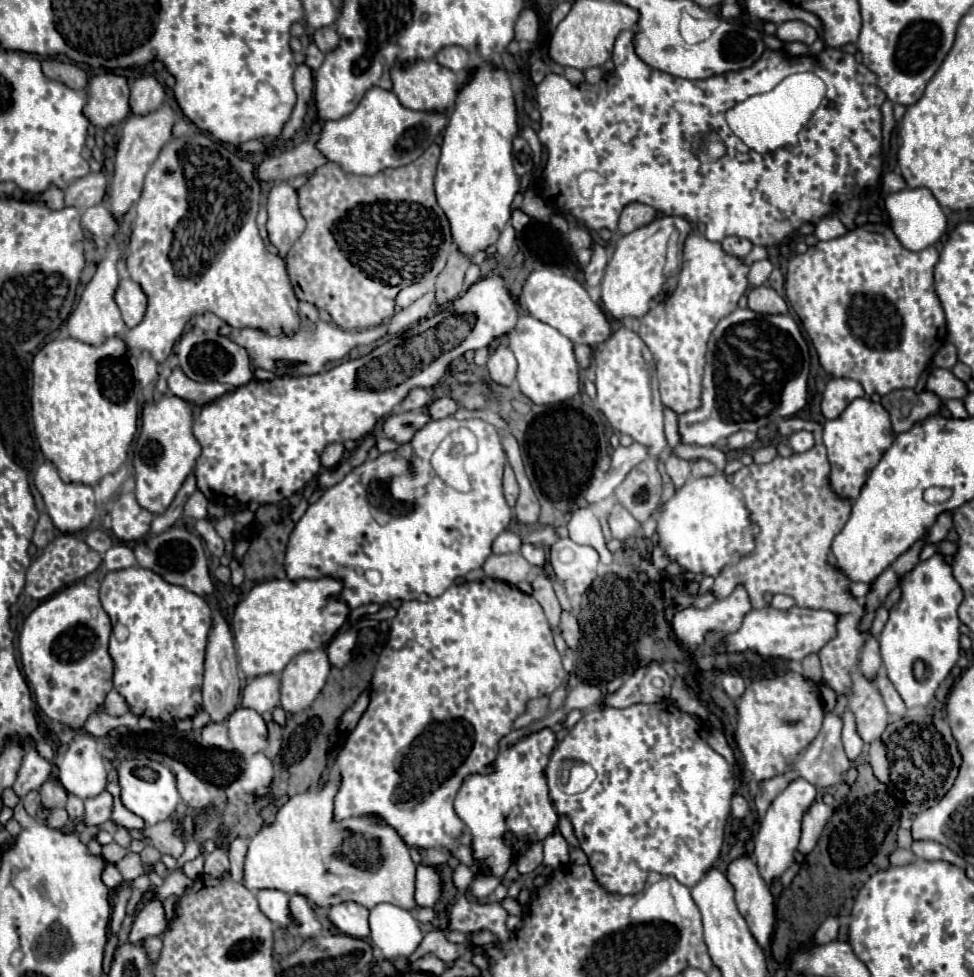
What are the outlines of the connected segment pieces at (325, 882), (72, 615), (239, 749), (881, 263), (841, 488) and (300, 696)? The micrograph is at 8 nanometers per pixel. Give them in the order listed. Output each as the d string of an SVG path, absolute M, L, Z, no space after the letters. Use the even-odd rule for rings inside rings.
M334 773L332 775L332 781L326 781L326 785L322 789L318 787L312 787L300 795L294 795L290 797L276 813L274 821L264 825L260 829L260 833L256 837L250 839L248 843L248 853L246 853L246 859L244 859L244 877L242 877L242 883L244 887L252 889L252 891L260 891L260 889L278 889L278 891L284 891L288 895L302 895L306 897L310 903L318 905L318 907L332 907L332 905L338 905L338 903L344 903L344 901L354 901L366 909L372 909L374 905L378 903L392 903L392 905L398 905L402 909L408 909L408 911L416 911L416 903L414 903L414 881L416 881L416 863L410 859L410 849L408 845L402 841L402 837L396 833L396 829L392 829L390 825L382 825L380 817L376 815L364 815L364 817L350 817L350 819L344 819L344 821L334 821L334 797L340 789L340 773Z
M84 583L68 585L66 589L58 591L50 599L42 601L24 621L22 633L20 633L20 659L26 673L26 679L30 687L34 689L36 703L40 709L54 721L60 721L68 727L80 729L90 713L96 713L102 709L104 699L108 691L112 689L112 673L114 673L114 661L108 655L108 639L112 635L110 617L100 605L98 589L88 587Z
M246 707L236 709L228 717L226 725L228 725L228 735L236 753L248 757L266 747L268 731L266 731L264 719L254 709L246 709Z
M866 223L830 241L818 241L806 253L794 255L786 271L786 300L810 335L820 365L832 377L860 381L866 395L888 395L894 389L914 389L920 373L946 341L946 319L934 293L932 271L938 251L926 247L918 253L900 245L894 231L884 223Z
M860 397L852 401L838 419L824 423L822 439L828 449L828 461L832 467L830 471L832 489L842 497L856 499L866 481L866 473L878 465L882 453L892 445L894 433L886 409L880 403Z
M324 649L304 651L294 657L282 673L280 703L286 713L298 713L308 707L322 691L330 673L330 661Z

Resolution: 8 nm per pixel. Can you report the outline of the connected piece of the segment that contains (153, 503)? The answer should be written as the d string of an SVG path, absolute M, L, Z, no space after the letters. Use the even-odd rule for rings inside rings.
M164 395L158 403L148 403L142 413L142 427L134 447L136 467L136 499L140 507L160 515L174 501L188 473L194 469L200 445L192 435L192 407L174 395Z

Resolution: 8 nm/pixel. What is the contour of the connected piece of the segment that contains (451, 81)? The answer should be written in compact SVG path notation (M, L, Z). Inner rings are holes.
M436 59L430 61L416 61L414 65L398 65L390 69L390 79L392 79L392 91L398 95L400 103L408 109L416 111L444 111L452 109L456 101L456 85L458 85L458 75L452 73L450 69L442 67L436 63Z

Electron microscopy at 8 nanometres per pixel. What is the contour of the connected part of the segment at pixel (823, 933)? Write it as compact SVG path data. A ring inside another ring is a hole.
M828 917L816 931L814 935L814 943L822 945L822 943L830 943L834 941L838 935L838 917Z

